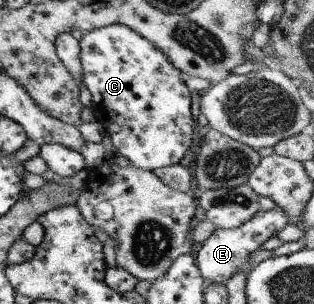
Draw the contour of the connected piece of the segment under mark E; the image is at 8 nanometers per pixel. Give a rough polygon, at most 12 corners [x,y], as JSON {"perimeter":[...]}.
{"perimeter":[[280,204],[234,229],[196,252],[206,284],[250,270],[250,254],[290,223]]}

